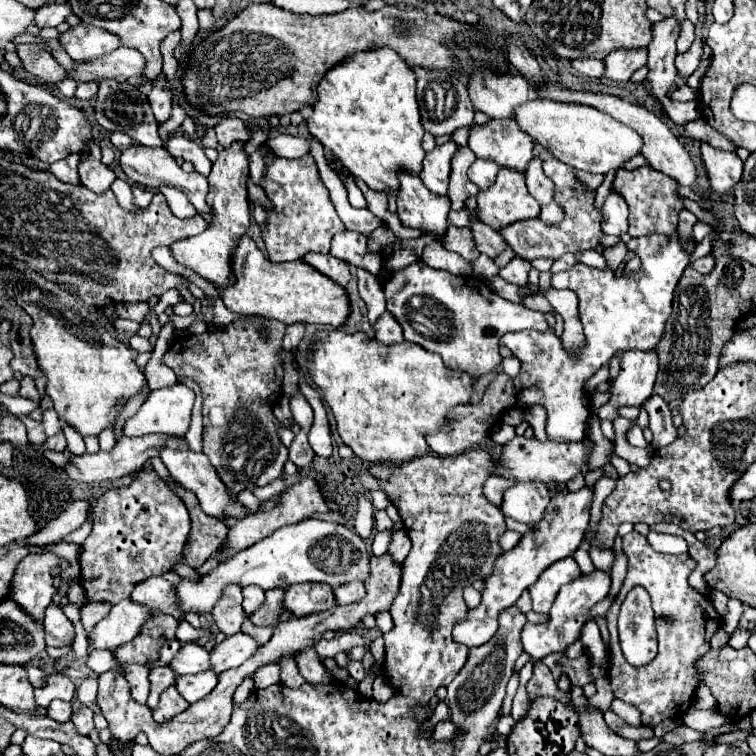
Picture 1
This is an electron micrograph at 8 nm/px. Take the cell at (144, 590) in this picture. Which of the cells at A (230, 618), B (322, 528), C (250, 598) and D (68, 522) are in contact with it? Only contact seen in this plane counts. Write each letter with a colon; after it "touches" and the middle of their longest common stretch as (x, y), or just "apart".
A: apart
B: touches (175, 595)
C: apart
D: apart

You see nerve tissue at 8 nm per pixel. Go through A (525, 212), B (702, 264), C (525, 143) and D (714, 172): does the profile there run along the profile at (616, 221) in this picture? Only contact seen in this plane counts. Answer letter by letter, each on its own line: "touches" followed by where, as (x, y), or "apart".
A: apart
B: apart
C: apart
D: apart

